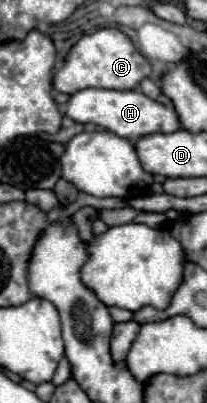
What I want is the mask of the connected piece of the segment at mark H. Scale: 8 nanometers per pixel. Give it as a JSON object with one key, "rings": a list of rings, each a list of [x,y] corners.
{"rings":[[[82,89],[74,93],[68,101],[66,115],[78,123],[94,123],[102,129],[116,133],[124,139],[140,139],[150,133],[174,133],[180,129],[178,115],[174,109],[164,107],[158,101],[152,101],[144,93],[136,91],[114,91],[114,89]]]}

